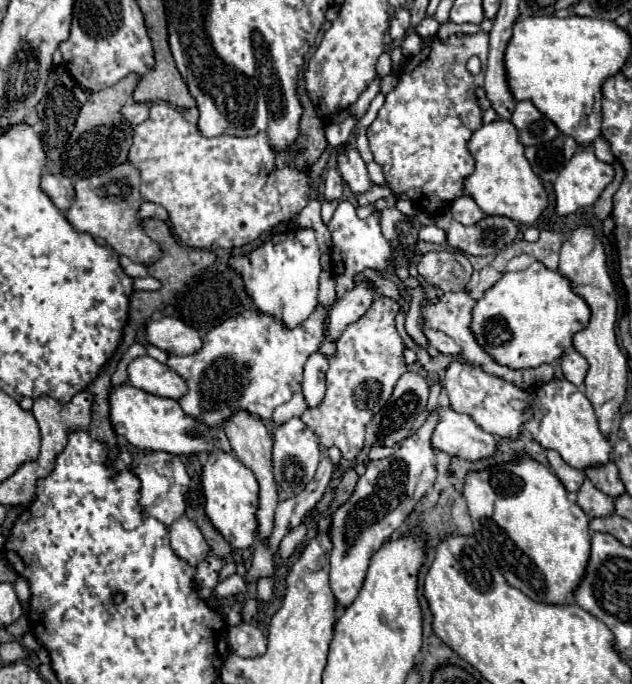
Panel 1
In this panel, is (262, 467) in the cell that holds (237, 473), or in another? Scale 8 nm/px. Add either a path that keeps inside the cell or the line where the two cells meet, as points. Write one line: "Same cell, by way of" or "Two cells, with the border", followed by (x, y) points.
Two cells, with the border (233, 454), (247, 469), (254, 473), (259, 484), (257, 521), (261, 541)

